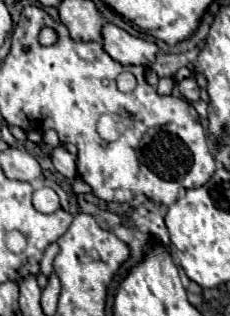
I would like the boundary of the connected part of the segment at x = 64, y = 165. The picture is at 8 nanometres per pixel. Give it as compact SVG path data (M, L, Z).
M61 145L53 151L51 161L53 161L55 169L57 169L63 177L73 179L73 177L77 175L77 169L75 169L75 157L73 157L69 151L65 151Z

